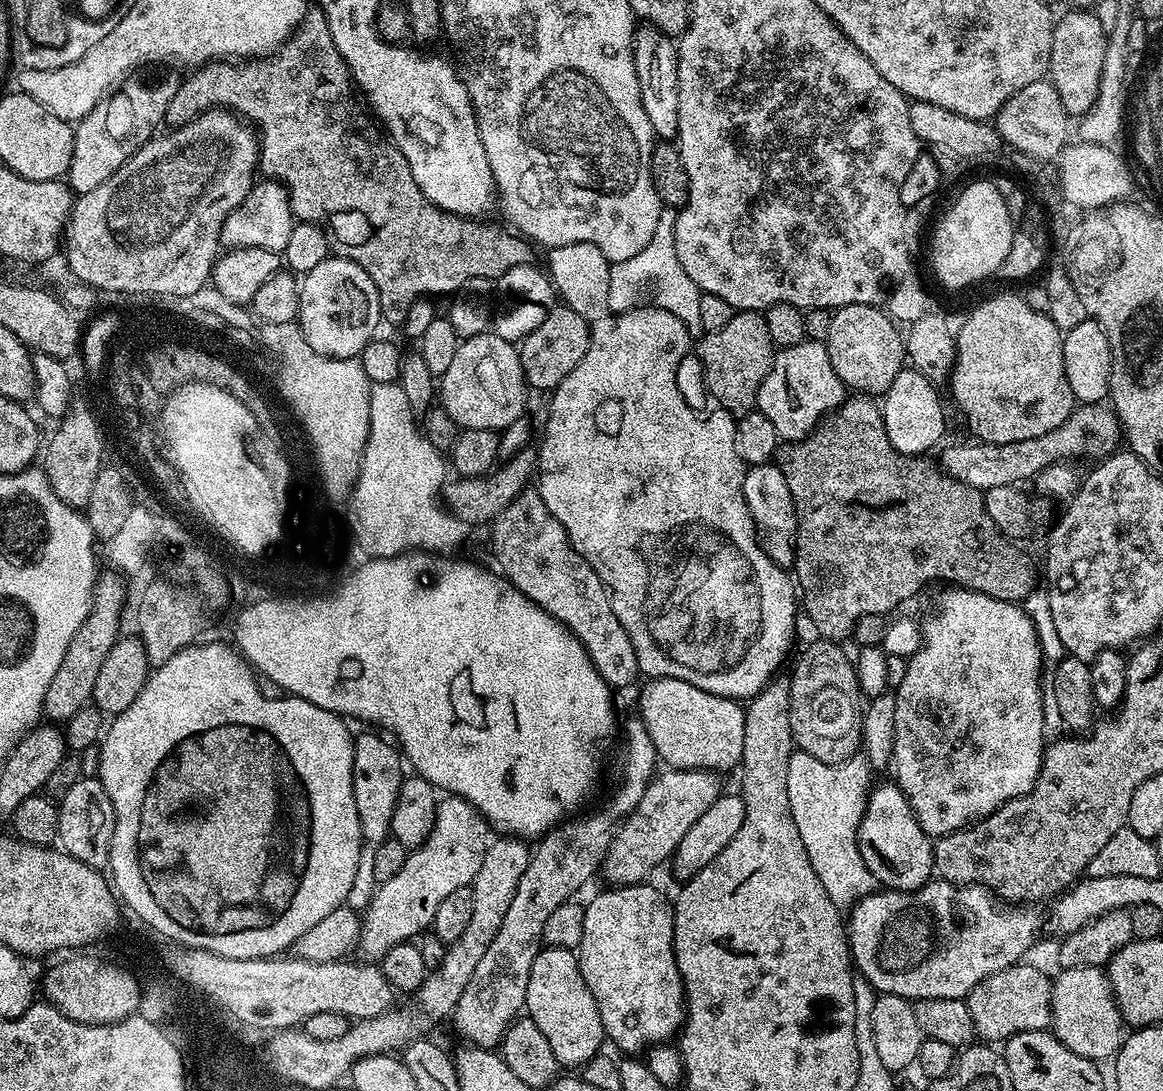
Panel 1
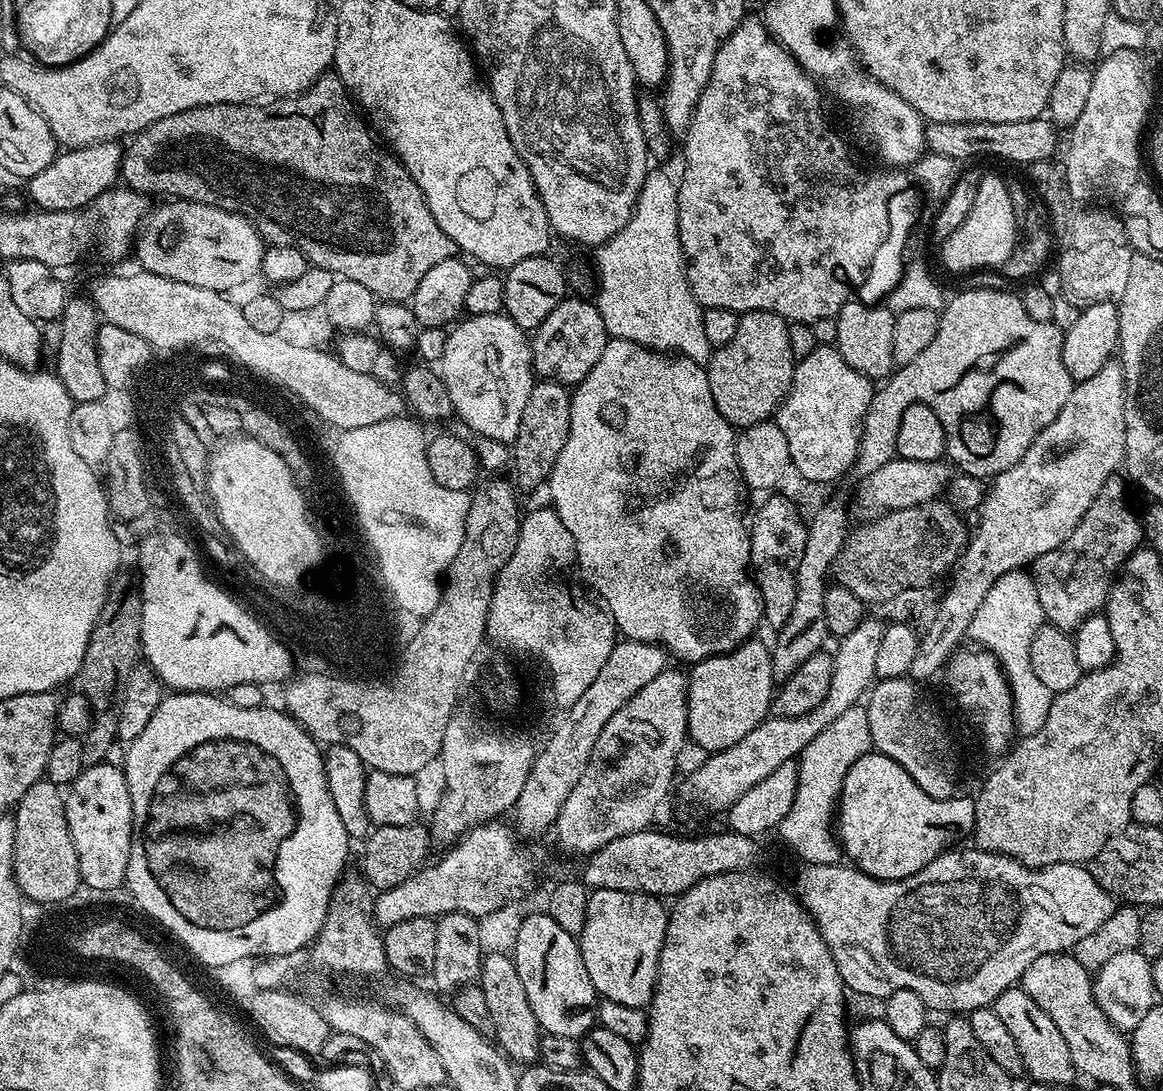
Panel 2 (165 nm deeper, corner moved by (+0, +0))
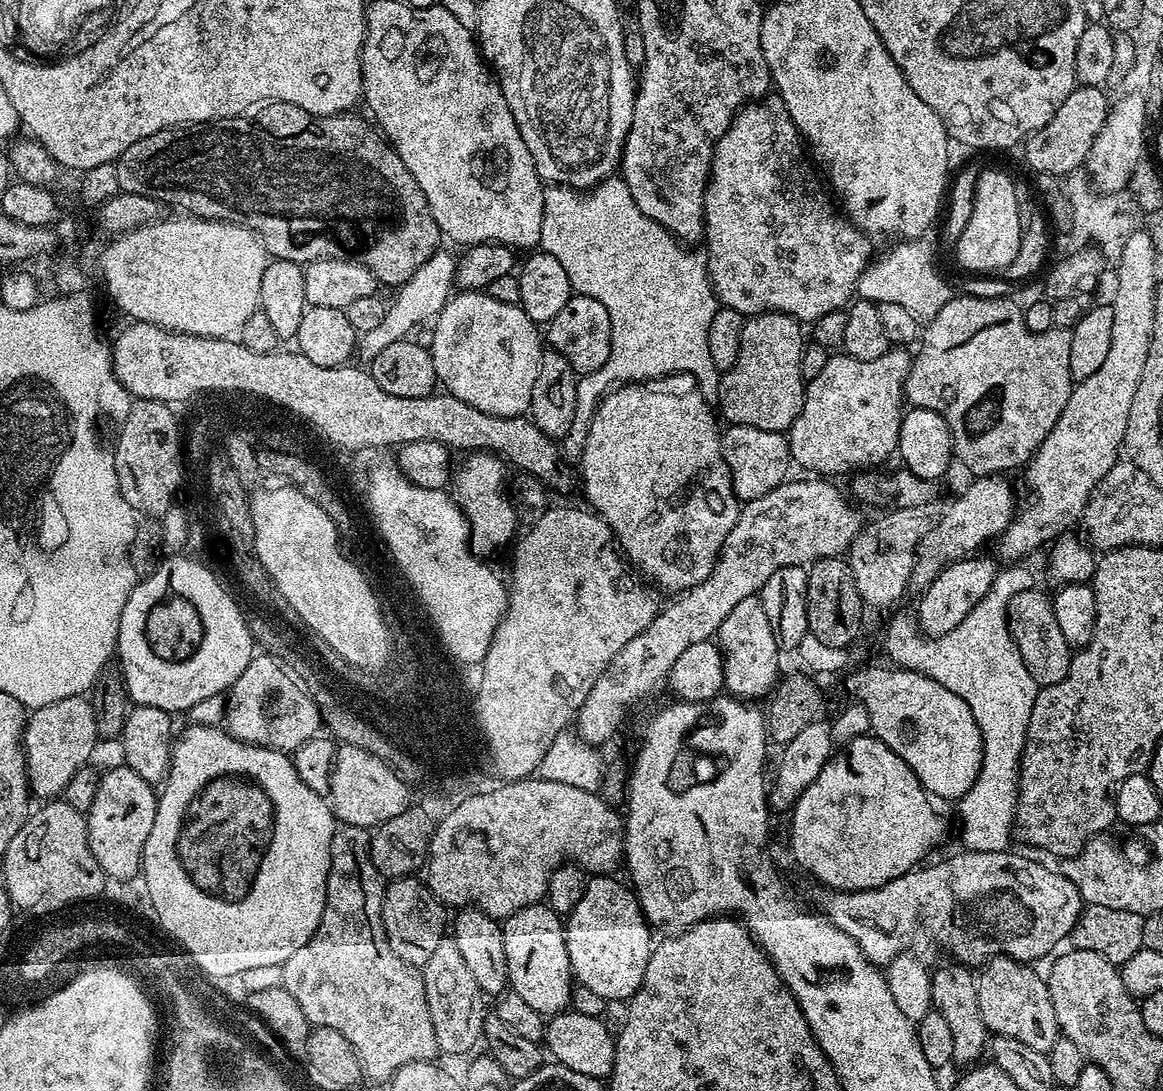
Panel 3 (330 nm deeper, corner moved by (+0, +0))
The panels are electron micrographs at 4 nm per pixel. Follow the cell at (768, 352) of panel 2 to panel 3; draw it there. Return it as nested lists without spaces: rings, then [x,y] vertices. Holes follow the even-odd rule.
[[[763,312],[745,319],[738,362],[721,375],[716,395],[719,415],[723,419],[725,416],[729,425],[741,424],[782,433],[792,427],[794,418],[798,418],[802,410],[806,387],[802,374],[806,332],[800,328],[803,328],[801,321],[781,312]]]

